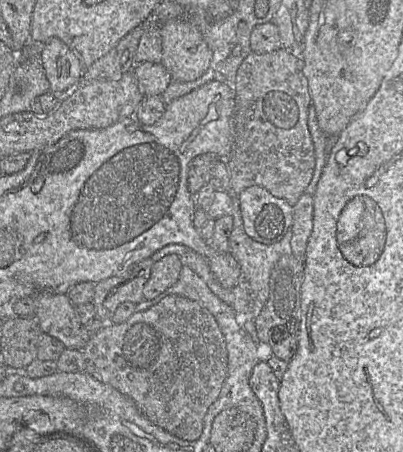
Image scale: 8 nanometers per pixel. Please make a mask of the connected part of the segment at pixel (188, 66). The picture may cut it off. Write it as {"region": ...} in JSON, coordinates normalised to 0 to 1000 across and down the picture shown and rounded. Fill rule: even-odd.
{"region":[[[427,42],[400,60],[400,142],[427,177],[471,181],[496,173],[524,146],[529,117],[504,73],[476,51]]]}

